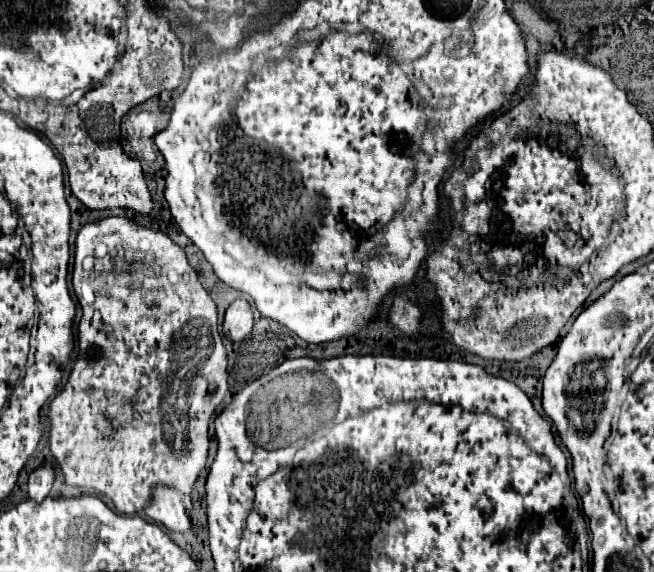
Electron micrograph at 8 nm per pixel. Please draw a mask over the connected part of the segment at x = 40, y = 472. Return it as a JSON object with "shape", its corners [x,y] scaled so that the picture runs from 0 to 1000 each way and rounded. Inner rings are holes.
{"shape":[[[64,811],[55,822],[49,822],[43,836],[43,867],[55,878],[64,878],[83,846],[83,815],[80,811]]]}

